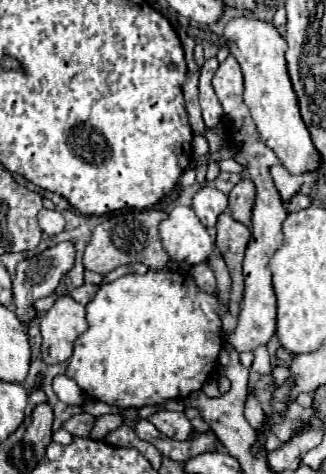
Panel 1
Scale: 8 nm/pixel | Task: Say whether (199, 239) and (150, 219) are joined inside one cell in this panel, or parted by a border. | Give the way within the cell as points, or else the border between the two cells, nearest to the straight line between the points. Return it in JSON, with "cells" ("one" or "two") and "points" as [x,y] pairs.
{"cells":"two","points":[[168,215],[168,218],[160,223],[159,236],[162,247],[164,247],[166,253],[171,258]]}

